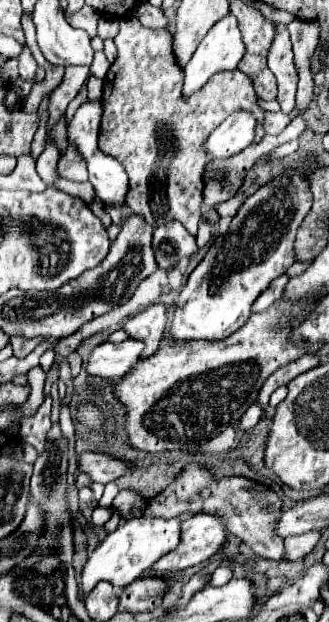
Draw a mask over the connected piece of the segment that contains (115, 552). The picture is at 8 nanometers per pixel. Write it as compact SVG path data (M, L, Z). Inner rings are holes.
M132 518L122 522L114 532L110 532L102 544L90 554L82 574L80 574L80 598L84 598L98 582L106 580L112 586L124 588L140 578L146 570L154 566L158 558L174 550L180 542L180 518Z

